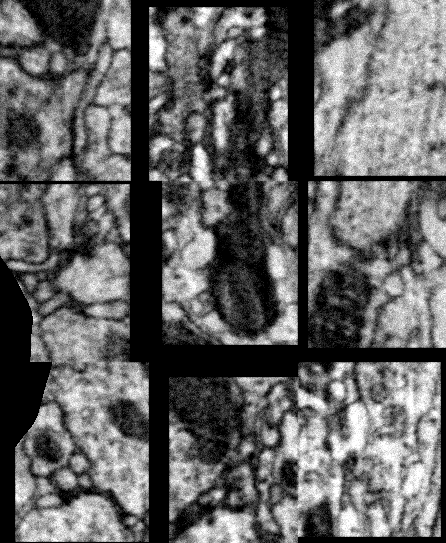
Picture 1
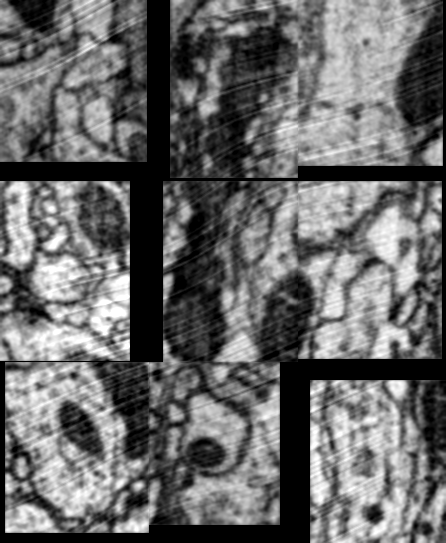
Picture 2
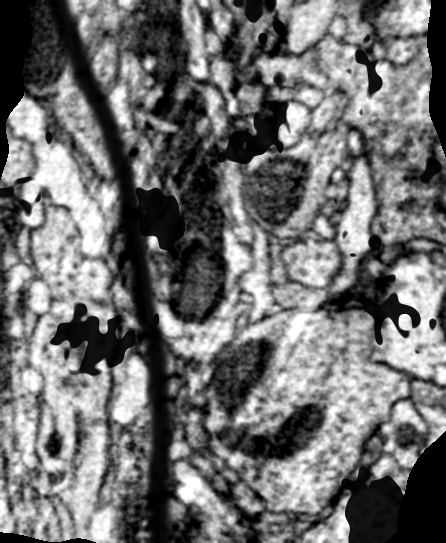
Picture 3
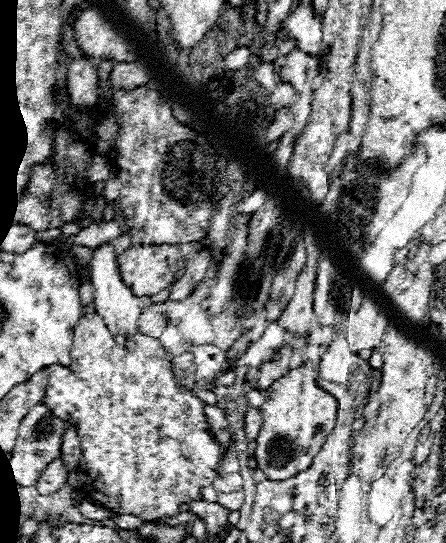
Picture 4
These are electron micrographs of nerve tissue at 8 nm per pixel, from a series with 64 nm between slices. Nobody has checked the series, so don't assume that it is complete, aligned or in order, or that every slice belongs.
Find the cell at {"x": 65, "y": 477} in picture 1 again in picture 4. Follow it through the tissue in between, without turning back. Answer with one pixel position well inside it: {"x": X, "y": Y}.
{"x": 54, "y": 479}

